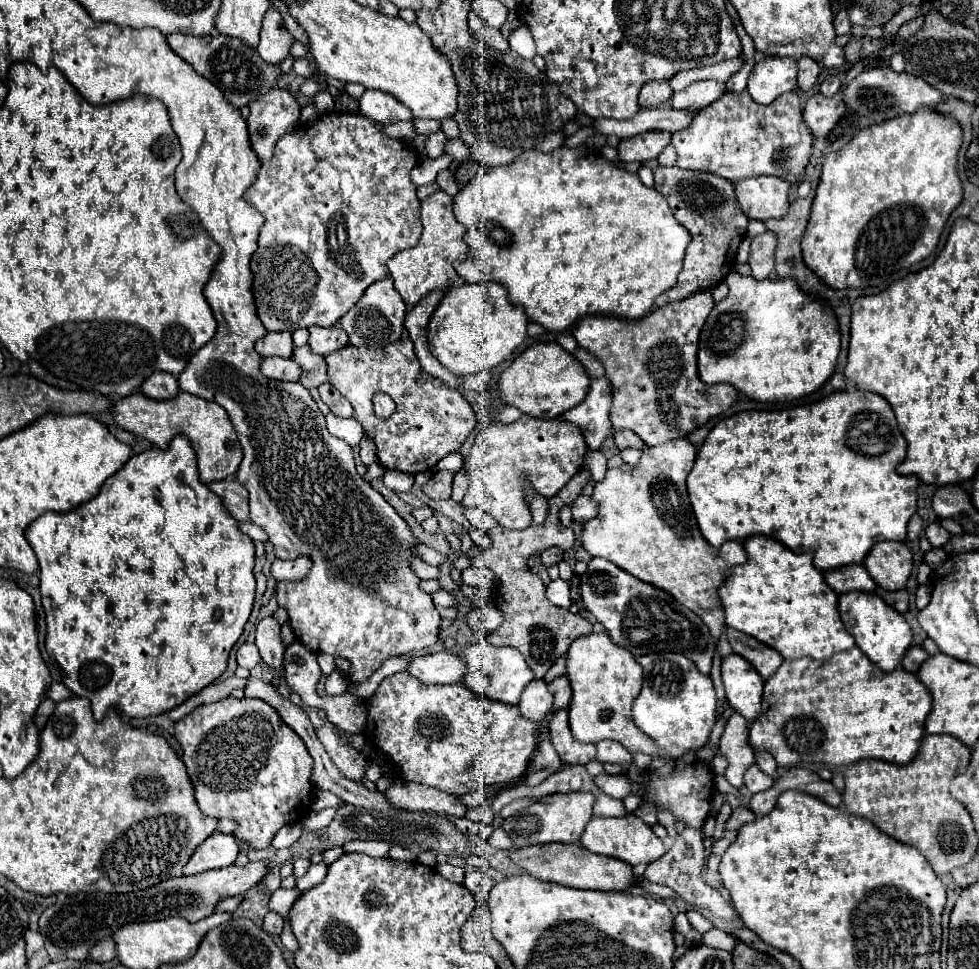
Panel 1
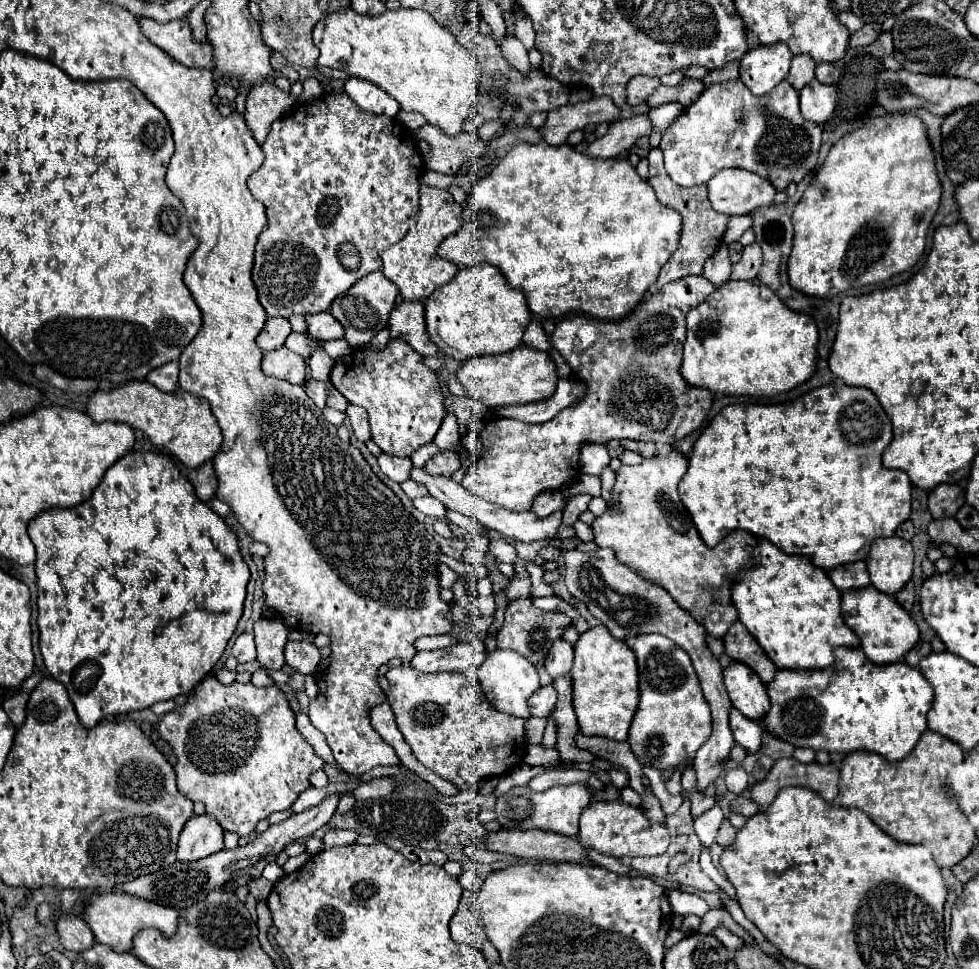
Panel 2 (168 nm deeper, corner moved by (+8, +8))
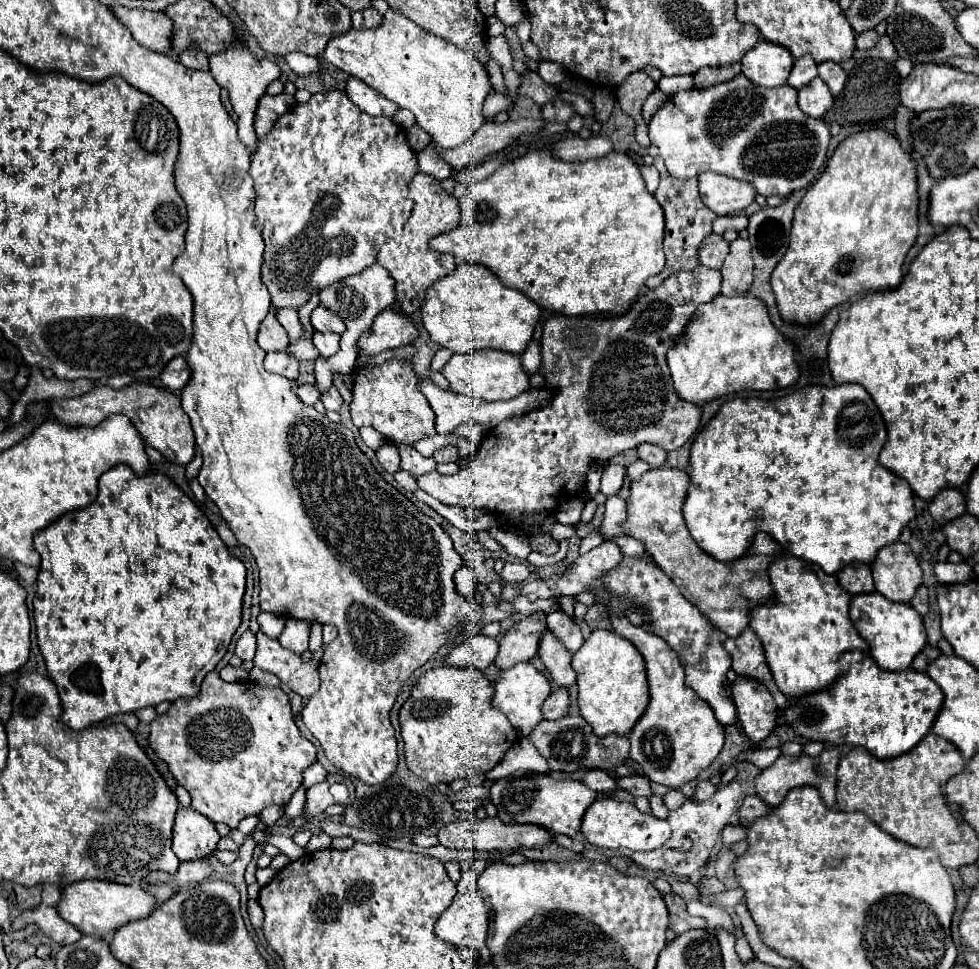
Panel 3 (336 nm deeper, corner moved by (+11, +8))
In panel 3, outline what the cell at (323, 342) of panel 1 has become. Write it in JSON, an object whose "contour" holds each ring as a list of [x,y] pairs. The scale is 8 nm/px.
{"contour":[[[319,305],[313,315],[311,315],[311,325],[315,331],[333,331],[333,333],[343,333],[345,331],[345,323],[341,317],[337,317],[335,313],[331,313],[329,309],[325,309],[323,305]]]}

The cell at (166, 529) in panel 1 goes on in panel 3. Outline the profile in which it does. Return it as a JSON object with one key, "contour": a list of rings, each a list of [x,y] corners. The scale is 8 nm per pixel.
{"contour":[[[117,465],[101,475],[99,479],[99,495],[97,501],[85,509],[73,511],[51,523],[49,527],[41,529],[35,535],[35,549],[41,555],[41,567],[37,577],[37,597],[33,599],[35,605],[35,625],[37,625],[37,639],[43,659],[47,663],[49,677],[59,689],[63,713],[61,721],[79,731],[105,717],[117,713],[131,713],[143,707],[155,707],[161,701],[175,701],[179,697],[195,697],[199,695],[199,685],[203,677],[217,667],[223,655],[229,649],[231,637],[241,625],[241,607],[243,607],[243,593],[245,593],[245,565],[235,559],[225,543],[219,539],[217,531],[203,515],[203,511],[167,477],[161,473],[149,473],[145,477],[137,477],[133,469],[127,465]]]}

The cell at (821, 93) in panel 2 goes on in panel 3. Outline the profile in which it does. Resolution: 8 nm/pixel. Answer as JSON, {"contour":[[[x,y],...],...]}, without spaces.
{"contour":[[[815,77],[797,93],[799,93],[799,101],[797,101],[799,109],[809,117],[823,117],[825,111],[833,105],[833,95],[819,77]]]}

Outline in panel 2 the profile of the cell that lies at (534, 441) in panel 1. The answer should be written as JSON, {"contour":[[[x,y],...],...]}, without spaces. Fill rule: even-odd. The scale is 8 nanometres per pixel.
{"contour":[[[684,277],[664,285],[656,295],[644,299],[628,317],[618,321],[600,321],[588,319],[580,313],[570,313],[556,323],[556,331],[550,335],[552,345],[566,357],[574,373],[586,381],[588,391],[586,397],[564,411],[560,411],[554,419],[546,423],[522,423],[506,417],[496,417],[486,423],[480,431],[482,441],[482,457],[476,459],[472,471],[464,477],[462,485],[472,491],[474,495],[502,505],[508,511],[524,513],[530,509],[534,497],[546,489],[560,489],[568,481],[572,481],[578,469],[580,445],[584,441],[606,443],[610,439],[636,439],[636,441],[654,441],[654,443],[668,443],[672,445],[676,439],[686,437],[688,433],[696,431],[710,407],[712,395],[708,389],[698,389],[686,385],[678,373],[678,365],[682,363],[682,345],[686,341],[686,313],[694,309],[698,303],[706,301],[706,297],[716,287],[700,277]],[[590,329],[596,329],[596,341],[590,345]]]}

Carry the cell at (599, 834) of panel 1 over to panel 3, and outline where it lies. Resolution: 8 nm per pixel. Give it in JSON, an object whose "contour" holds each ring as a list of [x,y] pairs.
{"contour":[[[599,797],[585,813],[581,823],[583,837],[597,847],[605,849],[627,849],[627,851],[651,851],[661,847],[669,835],[671,829],[665,819],[657,819],[651,813],[641,813],[633,803],[621,803],[611,797]]]}

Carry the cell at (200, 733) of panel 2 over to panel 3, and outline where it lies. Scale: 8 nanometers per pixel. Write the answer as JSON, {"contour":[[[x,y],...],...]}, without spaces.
{"contour":[[[217,671],[205,675],[197,697],[177,699],[163,715],[153,719],[149,745],[167,763],[177,783],[189,791],[191,807],[213,823],[225,823],[231,829],[241,819],[259,815],[269,805],[287,805],[303,783],[303,771],[317,761],[315,745],[297,729],[289,697],[279,687],[259,687],[251,681],[227,683]]]}

